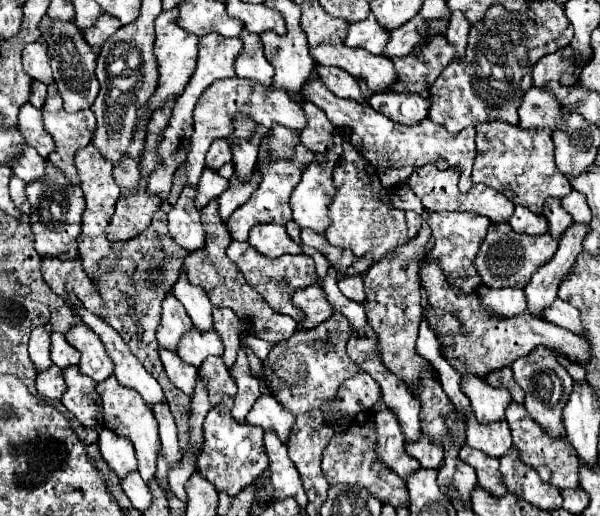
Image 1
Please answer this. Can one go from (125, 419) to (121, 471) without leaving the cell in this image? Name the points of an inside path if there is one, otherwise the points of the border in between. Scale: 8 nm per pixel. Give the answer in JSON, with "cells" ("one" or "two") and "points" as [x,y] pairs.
{"cells":"two","points":[[103,426],[115,432],[115,434],[124,436],[133,443],[138,460],[138,471]]}

